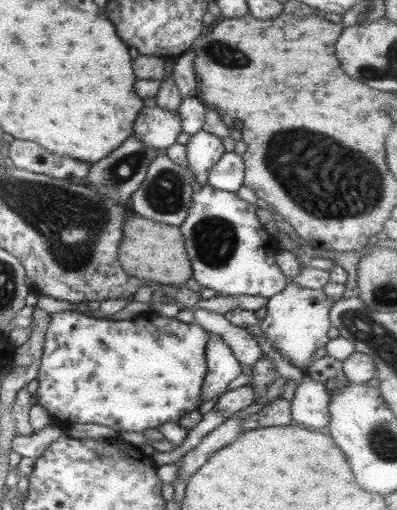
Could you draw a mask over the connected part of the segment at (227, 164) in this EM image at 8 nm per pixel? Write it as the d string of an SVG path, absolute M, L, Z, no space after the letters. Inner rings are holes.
M224 152L221 158L211 166L206 184L211 189L236 193L243 178L244 165L241 156L233 154L233 152Z

